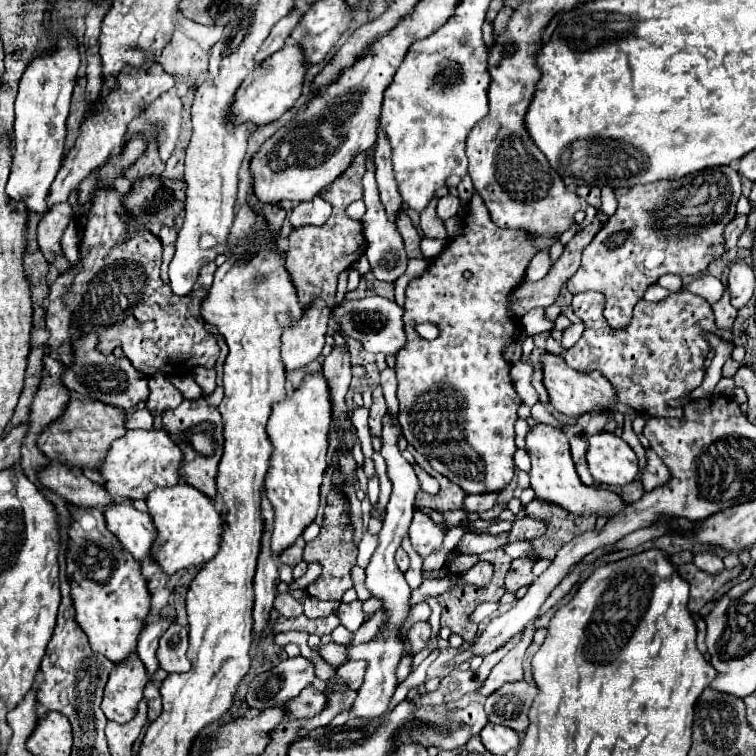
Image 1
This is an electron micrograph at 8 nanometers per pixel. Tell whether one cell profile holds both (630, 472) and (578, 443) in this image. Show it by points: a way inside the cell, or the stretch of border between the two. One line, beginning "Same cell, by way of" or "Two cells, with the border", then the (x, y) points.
Two cells, with the border (587, 439), (588, 447), (586, 452), (586, 460), (590, 472), (592, 473), (594, 480), (596, 480), (597, 482), (597, 485)

